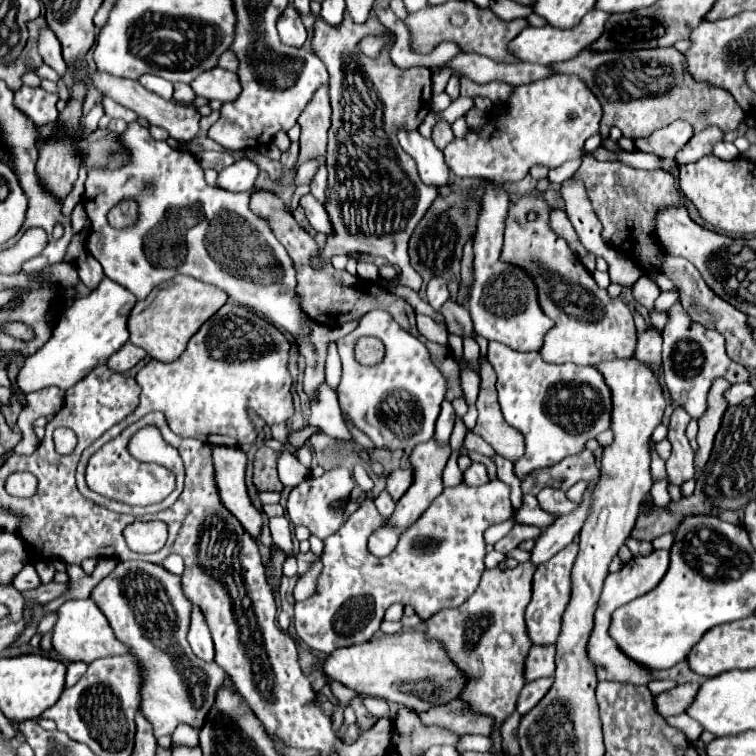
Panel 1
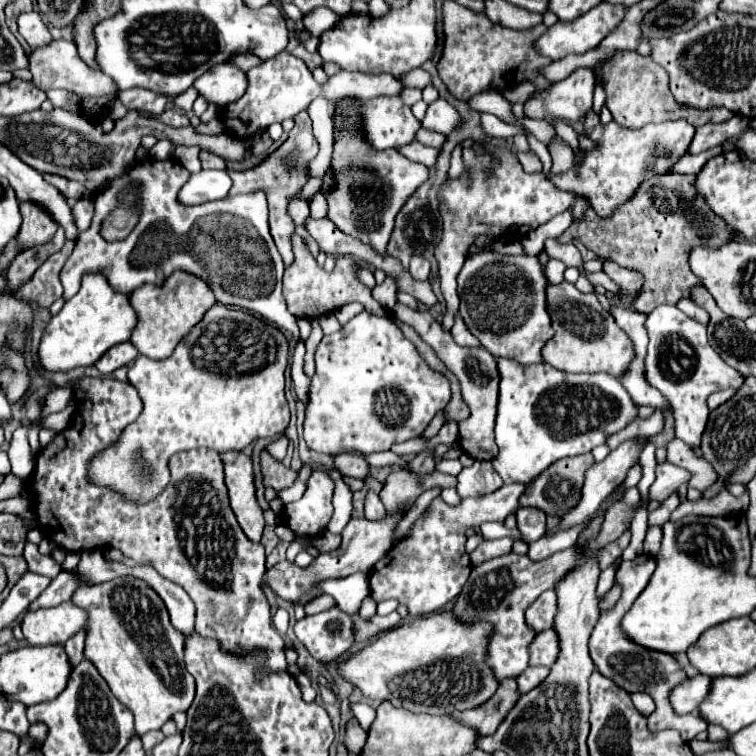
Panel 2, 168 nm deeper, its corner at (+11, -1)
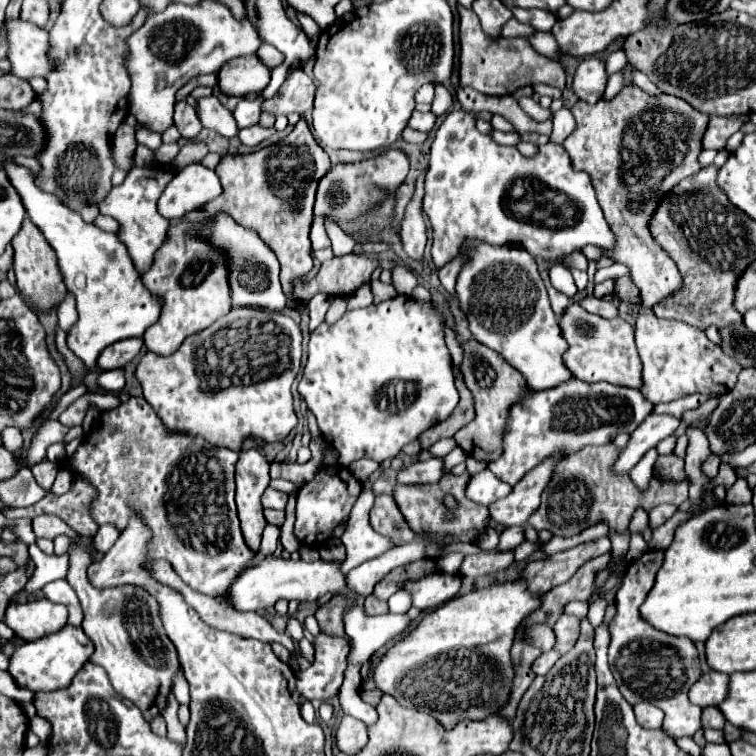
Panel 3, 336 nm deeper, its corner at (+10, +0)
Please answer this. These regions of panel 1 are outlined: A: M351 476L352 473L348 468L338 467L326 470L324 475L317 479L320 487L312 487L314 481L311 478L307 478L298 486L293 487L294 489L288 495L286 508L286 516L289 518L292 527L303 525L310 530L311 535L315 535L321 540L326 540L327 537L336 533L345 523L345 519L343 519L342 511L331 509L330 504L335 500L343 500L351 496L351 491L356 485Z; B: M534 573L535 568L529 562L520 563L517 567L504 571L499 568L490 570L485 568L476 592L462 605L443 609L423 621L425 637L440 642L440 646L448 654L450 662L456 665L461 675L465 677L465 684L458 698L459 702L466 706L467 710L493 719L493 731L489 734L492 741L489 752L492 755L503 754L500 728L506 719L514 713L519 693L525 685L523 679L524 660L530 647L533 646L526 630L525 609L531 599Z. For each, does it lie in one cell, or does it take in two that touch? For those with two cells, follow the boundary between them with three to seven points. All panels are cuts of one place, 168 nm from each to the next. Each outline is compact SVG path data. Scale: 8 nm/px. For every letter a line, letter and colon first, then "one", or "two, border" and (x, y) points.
A: one
B: one

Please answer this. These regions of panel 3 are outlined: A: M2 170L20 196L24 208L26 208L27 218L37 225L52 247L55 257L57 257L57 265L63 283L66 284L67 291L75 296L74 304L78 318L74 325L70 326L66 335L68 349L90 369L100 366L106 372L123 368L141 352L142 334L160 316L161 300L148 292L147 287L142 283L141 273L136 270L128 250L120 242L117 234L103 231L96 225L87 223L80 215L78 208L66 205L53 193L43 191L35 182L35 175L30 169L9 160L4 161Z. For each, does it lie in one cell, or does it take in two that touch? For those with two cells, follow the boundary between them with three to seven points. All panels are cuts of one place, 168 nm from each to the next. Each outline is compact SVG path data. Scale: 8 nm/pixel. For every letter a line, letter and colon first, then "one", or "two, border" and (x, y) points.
A: two, border (140, 338), (132, 336), (114, 341), (97, 357), (97, 365)

